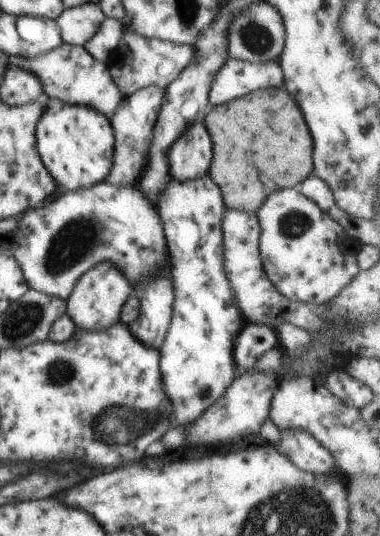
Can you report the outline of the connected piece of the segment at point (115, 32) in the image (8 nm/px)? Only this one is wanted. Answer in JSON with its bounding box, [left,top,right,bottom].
[84,17,123,63]

